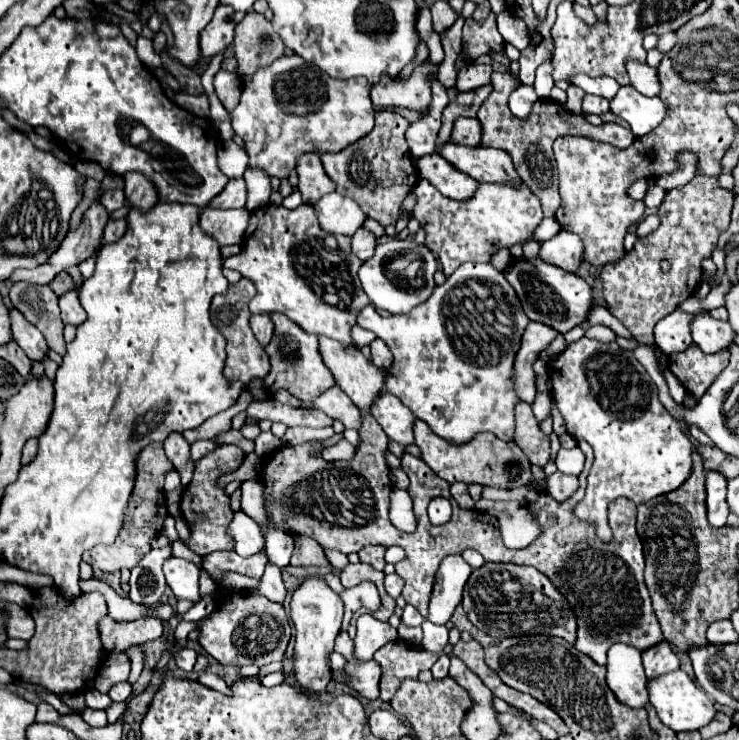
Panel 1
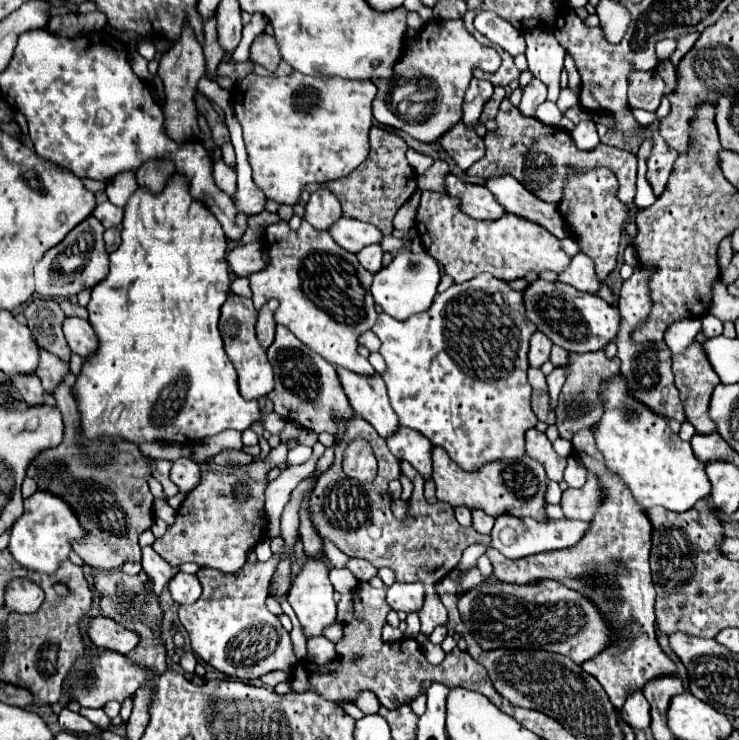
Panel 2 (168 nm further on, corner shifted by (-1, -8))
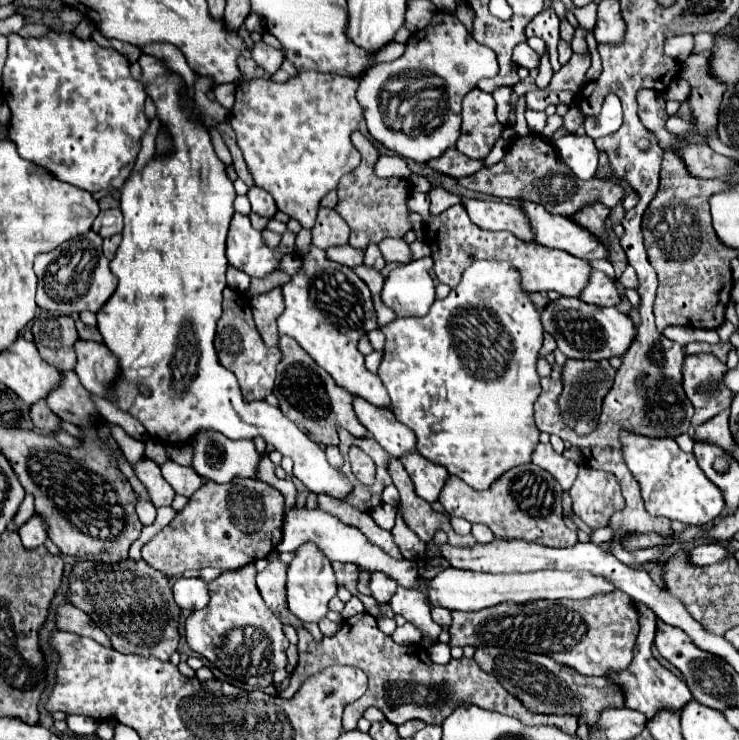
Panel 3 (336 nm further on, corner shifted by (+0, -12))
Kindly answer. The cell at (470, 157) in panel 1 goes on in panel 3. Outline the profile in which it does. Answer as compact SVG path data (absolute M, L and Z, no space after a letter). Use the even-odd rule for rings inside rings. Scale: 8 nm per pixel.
M522 204L522 210L530 216L530 224L538 244L564 250L582 260L610 260L606 246L588 230L576 222L546 212L538 204Z

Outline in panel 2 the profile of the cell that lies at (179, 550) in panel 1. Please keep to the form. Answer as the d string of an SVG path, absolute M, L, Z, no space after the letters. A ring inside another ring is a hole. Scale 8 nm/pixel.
M273 554L267 562L245 564L237 574L223 574L213 568L201 568L197 578L203 586L201 598L191 606L179 608L179 620L185 626L193 654L201 656L209 666L231 678L259 678L261 674L283 670L291 674L297 658L291 648L289 632L279 618L265 608L271 578L277 570L279 556ZM233 640L233 648L229 648Z

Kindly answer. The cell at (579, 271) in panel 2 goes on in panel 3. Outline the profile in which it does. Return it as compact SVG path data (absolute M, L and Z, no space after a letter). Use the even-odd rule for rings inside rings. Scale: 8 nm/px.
M592 270L592 280L588 282L582 300L594 306L616 306L622 300L622 294L612 278L600 270Z

